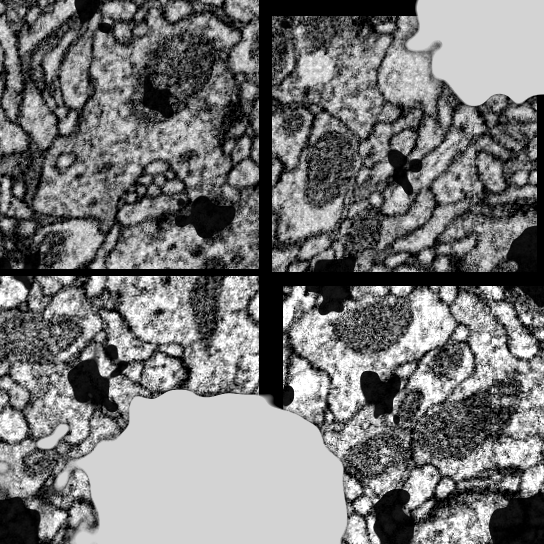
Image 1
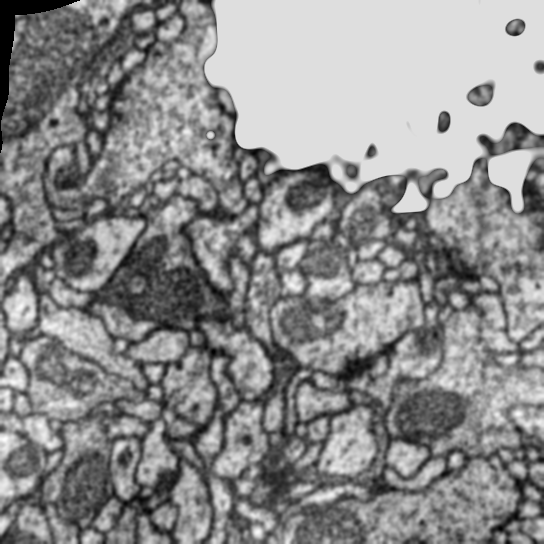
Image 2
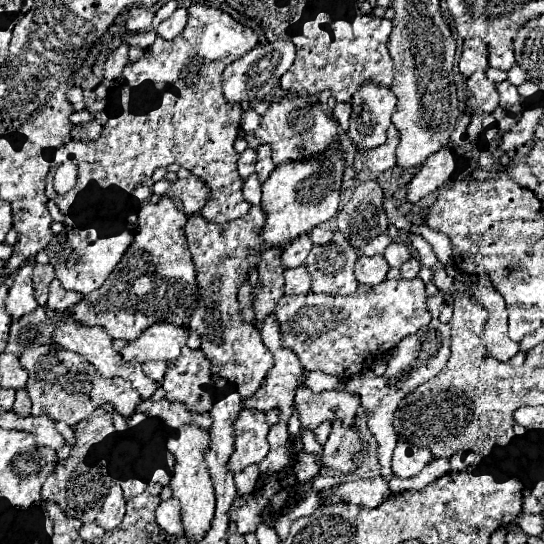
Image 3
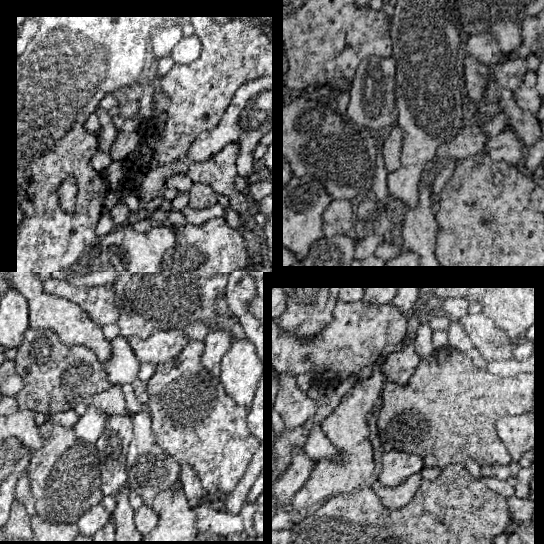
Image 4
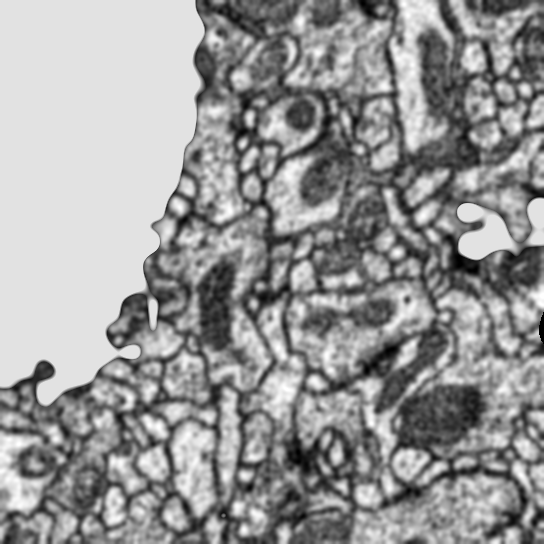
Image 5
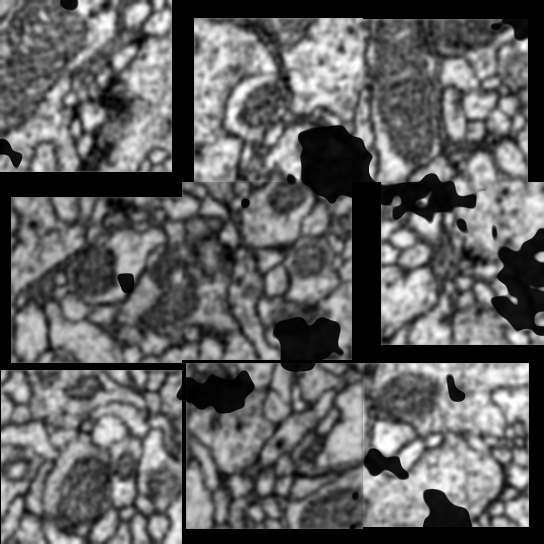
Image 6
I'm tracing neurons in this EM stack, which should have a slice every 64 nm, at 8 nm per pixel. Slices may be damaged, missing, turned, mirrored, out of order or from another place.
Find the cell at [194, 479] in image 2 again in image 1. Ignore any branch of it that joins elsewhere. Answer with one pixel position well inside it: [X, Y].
[189, 282]

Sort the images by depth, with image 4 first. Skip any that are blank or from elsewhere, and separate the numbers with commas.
4, 6, 2, 3, 5, 1

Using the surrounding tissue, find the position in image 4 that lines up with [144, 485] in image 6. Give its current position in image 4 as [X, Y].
[134, 474]

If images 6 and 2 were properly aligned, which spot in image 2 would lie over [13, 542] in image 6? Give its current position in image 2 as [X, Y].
[13, 535]

